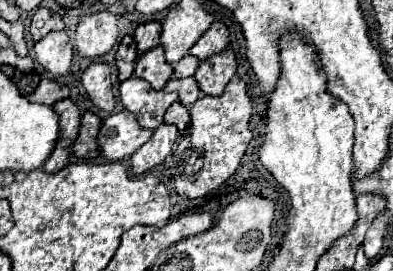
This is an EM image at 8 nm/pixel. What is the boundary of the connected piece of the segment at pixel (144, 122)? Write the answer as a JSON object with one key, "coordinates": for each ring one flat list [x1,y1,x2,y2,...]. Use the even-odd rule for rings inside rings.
{"coordinates":[[131,77,121,83,121,101,127,111,135,113,139,125,143,129,157,129,163,123,163,115,173,101,177,101,177,93,155,91,147,81,139,77]]}

